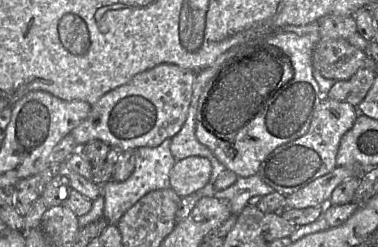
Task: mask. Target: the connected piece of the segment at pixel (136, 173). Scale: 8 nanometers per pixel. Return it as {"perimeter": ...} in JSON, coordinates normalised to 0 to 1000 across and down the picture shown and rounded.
{"perimeter":[[[450,563],[434,567],[413,595],[354,603],[352,623],[357,676],[344,717],[325,737],[294,725],[267,753],[267,785],[275,798],[272,874],[294,911],[310,911],[325,866],[394,777],[450,761],[447,709],[466,656],[450,611]]]}

